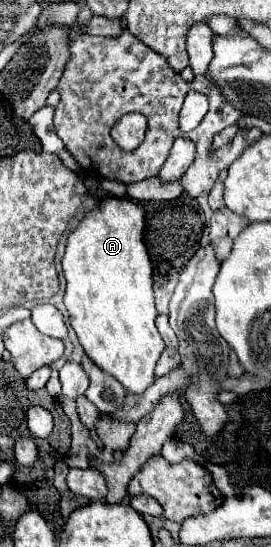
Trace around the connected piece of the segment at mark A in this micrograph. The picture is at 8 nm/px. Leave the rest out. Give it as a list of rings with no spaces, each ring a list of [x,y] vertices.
[[[104,198],[94,210],[88,210],[78,228],[68,236],[62,268],[66,276],[64,306],[70,314],[84,352],[96,366],[114,376],[128,392],[144,392],[154,382],[154,366],[164,350],[164,342],[156,330],[154,292],[152,292],[152,262],[144,244],[146,210],[128,198]]]

